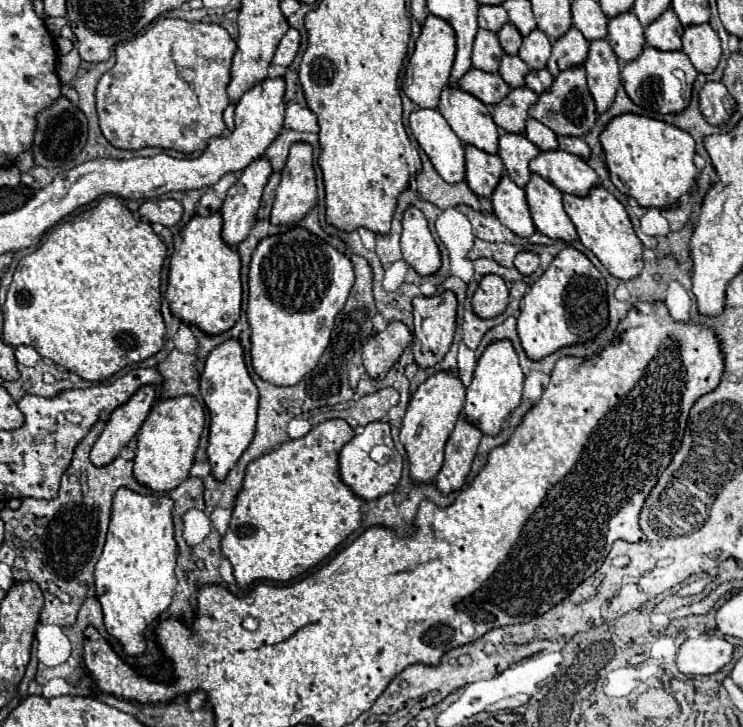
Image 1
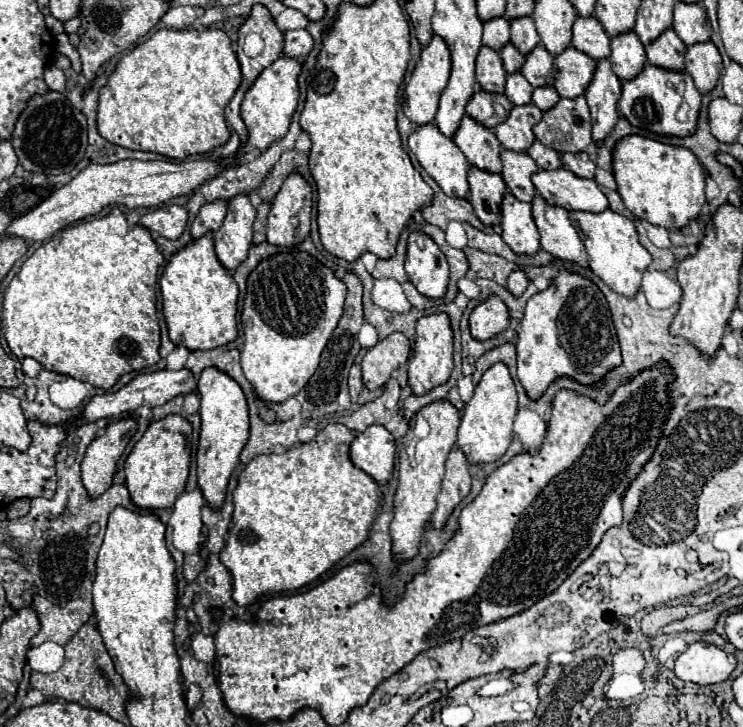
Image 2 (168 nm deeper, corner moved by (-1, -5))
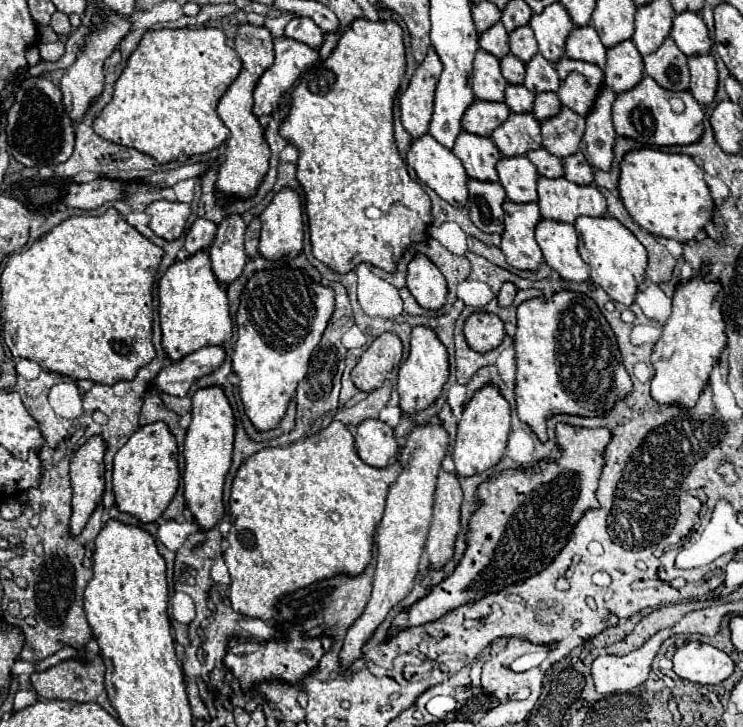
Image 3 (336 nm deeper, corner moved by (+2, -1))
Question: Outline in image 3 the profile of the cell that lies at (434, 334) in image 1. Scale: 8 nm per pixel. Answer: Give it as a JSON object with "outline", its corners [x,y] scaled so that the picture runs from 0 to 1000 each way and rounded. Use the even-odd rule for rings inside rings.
{"outline":[[[561,447],[556,450],[553,458],[553,483],[548,497],[540,502],[537,508],[537,524],[534,524],[534,538],[537,538],[537,560],[540,565],[548,568],[559,568],[567,565],[572,560],[577,560],[596,538],[596,530],[604,519],[604,494],[602,494],[602,480],[599,475],[591,469],[588,458],[580,450],[569,450]]]}

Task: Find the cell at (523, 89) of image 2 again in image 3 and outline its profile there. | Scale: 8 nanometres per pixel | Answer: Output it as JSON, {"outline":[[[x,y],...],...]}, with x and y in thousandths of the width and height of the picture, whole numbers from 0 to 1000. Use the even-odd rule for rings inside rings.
{"outline":[[[682,117],[680,122],[680,142],[690,155],[704,155],[707,150],[715,153],[717,136],[720,131],[712,122],[707,122],[707,117]]]}

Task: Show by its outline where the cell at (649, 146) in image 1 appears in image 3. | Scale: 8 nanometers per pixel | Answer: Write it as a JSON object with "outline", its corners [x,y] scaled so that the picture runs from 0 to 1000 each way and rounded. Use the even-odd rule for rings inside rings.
{"outline":[[[882,202],[841,210],[833,241],[833,268],[844,293],[873,320],[903,326],[917,334],[935,329],[935,320],[957,301],[962,279],[949,252],[949,238],[919,210],[898,210]]]}

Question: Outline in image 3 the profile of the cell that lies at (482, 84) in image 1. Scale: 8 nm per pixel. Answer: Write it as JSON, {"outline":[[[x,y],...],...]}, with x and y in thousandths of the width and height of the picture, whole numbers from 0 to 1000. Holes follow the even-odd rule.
{"outline":[[[639,136],[623,158],[623,177],[639,186],[661,186],[674,166],[685,158],[685,147],[677,139],[647,139]]]}

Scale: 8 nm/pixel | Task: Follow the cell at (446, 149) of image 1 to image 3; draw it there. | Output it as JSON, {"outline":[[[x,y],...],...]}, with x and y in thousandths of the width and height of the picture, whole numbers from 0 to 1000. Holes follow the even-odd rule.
{"outline":[[[572,183],[561,191],[556,191],[556,197],[548,208],[548,227],[553,227],[561,238],[561,243],[569,252],[575,252],[594,274],[599,274],[602,279],[607,279],[612,285],[626,285],[626,279],[629,279],[629,238],[623,232],[623,224],[607,205],[596,202],[585,188]]]}

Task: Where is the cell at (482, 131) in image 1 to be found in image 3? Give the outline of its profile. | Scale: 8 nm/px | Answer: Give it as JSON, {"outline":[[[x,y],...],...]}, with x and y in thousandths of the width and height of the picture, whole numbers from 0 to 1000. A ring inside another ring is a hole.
{"outline":[[[620,180],[615,186],[610,210],[620,219],[631,243],[645,249],[672,249],[666,227],[674,219],[674,208],[661,188]]]}

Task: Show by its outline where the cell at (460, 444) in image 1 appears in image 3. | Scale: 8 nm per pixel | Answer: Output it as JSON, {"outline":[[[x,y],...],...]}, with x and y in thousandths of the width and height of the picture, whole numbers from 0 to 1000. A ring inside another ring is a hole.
{"outline":[[[599,645],[591,648],[588,675],[585,675],[585,695],[583,695],[583,717],[575,736],[575,761],[577,772],[585,783],[596,780],[612,750],[612,739],[618,733],[618,700],[623,689],[623,675],[618,656]]]}

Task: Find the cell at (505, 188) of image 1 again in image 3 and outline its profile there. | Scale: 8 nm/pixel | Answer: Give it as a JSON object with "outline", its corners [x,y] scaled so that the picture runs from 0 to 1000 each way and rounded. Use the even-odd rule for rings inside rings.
{"outline":[[[677,279],[680,318],[674,345],[685,365],[720,373],[731,362],[731,348],[720,331],[720,309],[728,301],[723,279]]]}

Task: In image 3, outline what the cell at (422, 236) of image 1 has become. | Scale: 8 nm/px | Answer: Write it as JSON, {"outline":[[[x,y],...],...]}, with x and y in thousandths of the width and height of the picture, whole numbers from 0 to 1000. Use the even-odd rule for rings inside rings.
{"outline":[[[559,348],[548,367],[548,398],[556,403],[561,417],[575,425],[596,422],[602,409],[602,389],[596,376],[569,348]]]}

